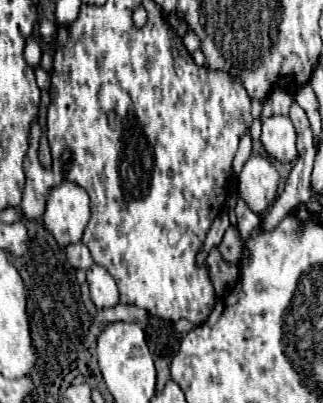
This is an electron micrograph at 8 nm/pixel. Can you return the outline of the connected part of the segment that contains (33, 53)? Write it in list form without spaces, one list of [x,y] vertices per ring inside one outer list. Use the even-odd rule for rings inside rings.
[[[30,38],[30,40],[26,42],[26,48],[24,48],[24,58],[26,58],[26,62],[28,62],[32,68],[36,68],[36,66],[40,64],[40,58],[42,58],[42,48],[40,48],[40,42],[38,42],[36,38]]]

